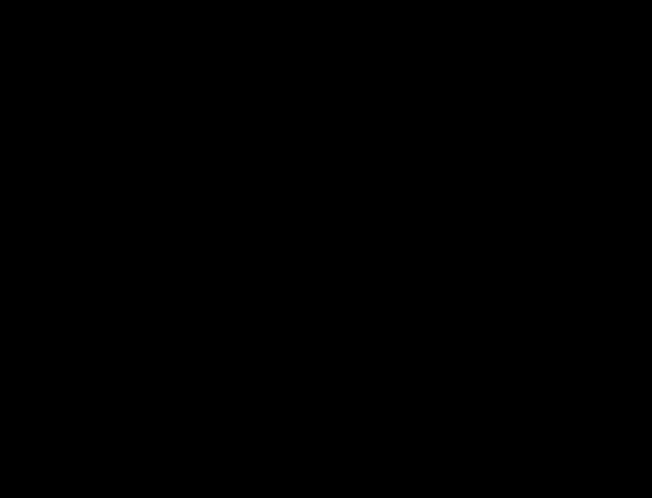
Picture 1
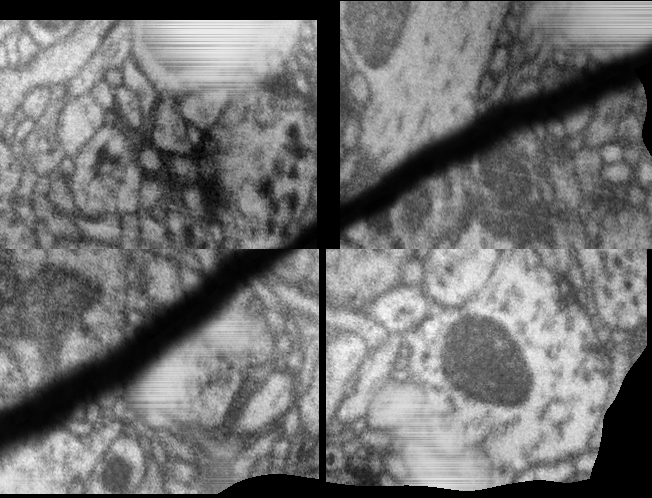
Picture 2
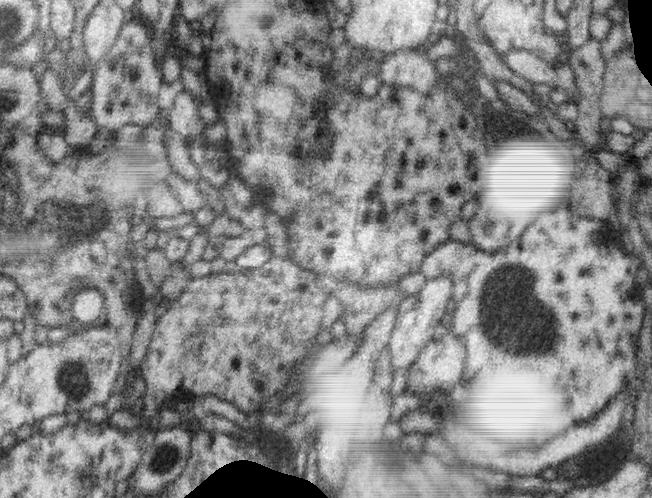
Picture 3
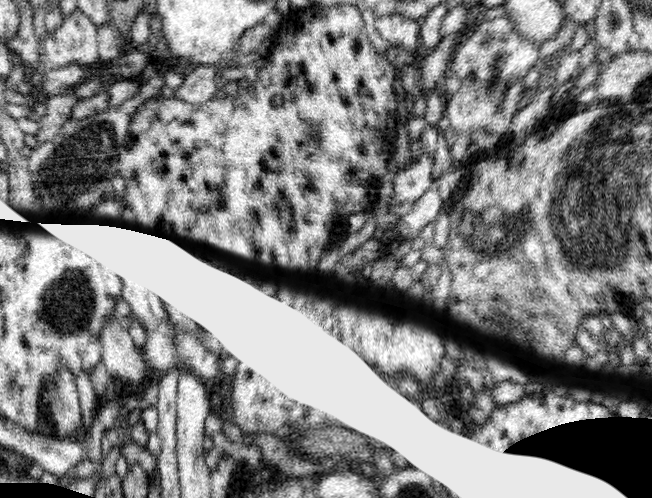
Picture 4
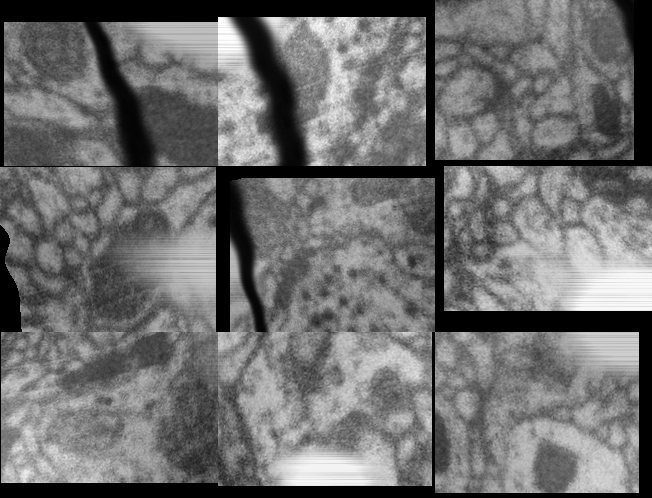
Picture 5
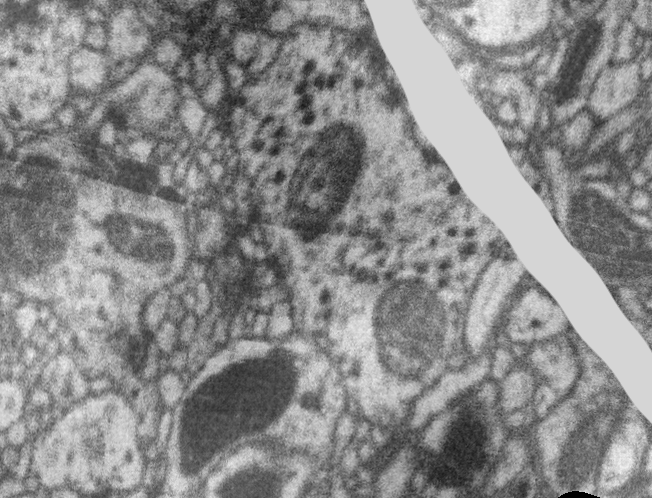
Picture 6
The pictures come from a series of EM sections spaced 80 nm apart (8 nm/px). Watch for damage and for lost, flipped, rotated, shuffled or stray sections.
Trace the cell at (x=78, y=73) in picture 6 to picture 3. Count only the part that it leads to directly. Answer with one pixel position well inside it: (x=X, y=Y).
(x=62, y=15)

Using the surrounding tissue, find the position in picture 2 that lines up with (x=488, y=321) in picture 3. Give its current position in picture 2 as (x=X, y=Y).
(x=451, y=370)

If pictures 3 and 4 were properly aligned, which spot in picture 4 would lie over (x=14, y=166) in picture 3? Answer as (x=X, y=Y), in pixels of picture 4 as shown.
(x=569, y=150)

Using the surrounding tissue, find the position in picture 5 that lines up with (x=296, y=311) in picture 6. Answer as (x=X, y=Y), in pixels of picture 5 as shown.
(x=134, y=41)

